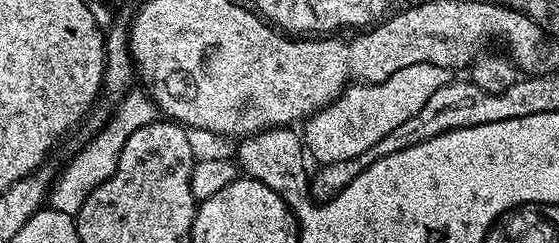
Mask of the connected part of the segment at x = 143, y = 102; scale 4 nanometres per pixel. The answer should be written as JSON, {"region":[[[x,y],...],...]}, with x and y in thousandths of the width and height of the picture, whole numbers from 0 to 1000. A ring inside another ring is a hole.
{"region":[[[234,370],[211,416],[213,449],[206,461],[206,481],[122,667],[113,691],[113,712],[97,728],[88,794],[89,852],[100,856],[104,872],[123,881],[129,897],[145,864],[152,815],[188,733],[195,733],[209,700],[209,667],[231,551],[252,519],[281,490],[281,449],[270,399],[254,374]]]}

